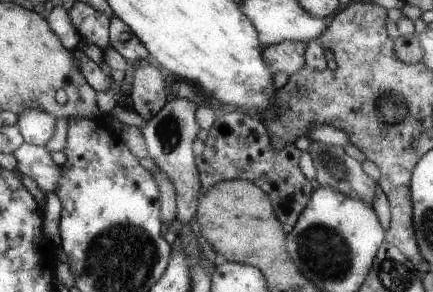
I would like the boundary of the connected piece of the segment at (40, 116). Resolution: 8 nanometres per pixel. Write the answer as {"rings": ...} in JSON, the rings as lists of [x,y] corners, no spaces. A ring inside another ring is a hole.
{"rings":[[[32,108],[19,116],[16,125],[25,143],[45,146],[55,134],[56,122],[48,112]]]}

